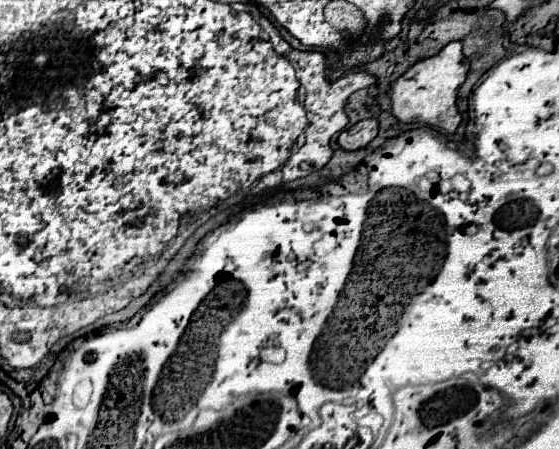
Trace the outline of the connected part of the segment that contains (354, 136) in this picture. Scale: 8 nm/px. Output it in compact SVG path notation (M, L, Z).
M362 119L356 125L344 129L338 137L338 143L346 151L356 151L364 145L368 145L378 133L378 121L376 119Z

